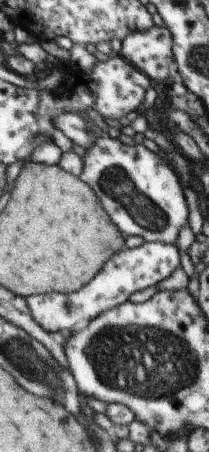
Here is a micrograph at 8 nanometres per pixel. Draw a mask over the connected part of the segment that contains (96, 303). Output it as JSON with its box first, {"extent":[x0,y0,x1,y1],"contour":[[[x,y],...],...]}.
{"extent":[25,242,180,333],"contour":[[[144,242],[135,248],[126,247],[116,252],[104,265],[104,269],[82,289],[75,292],[34,294],[25,298],[30,315],[47,332],[70,333],[78,321],[92,321],[101,313],[118,307],[130,299],[132,293],[158,285],[170,277],[180,265],[179,249],[174,244]]]}

